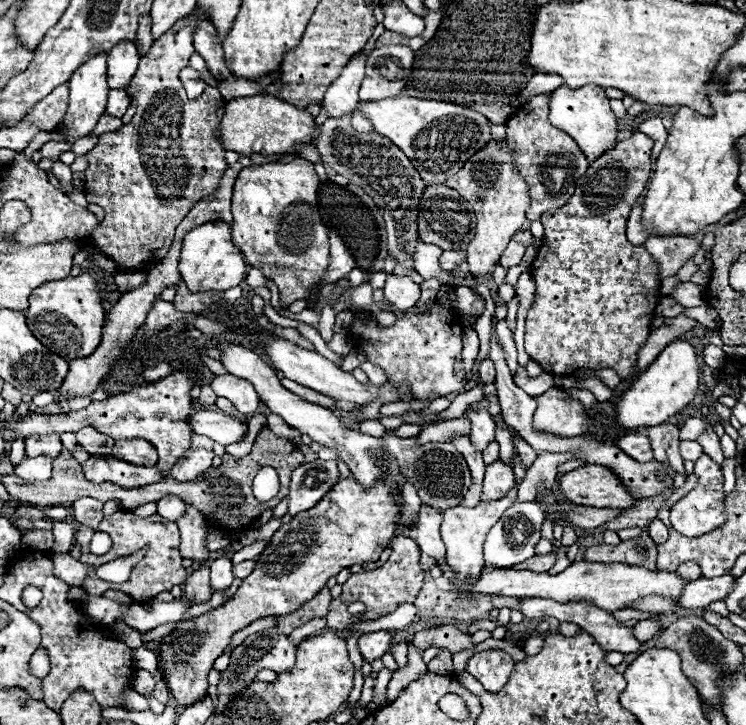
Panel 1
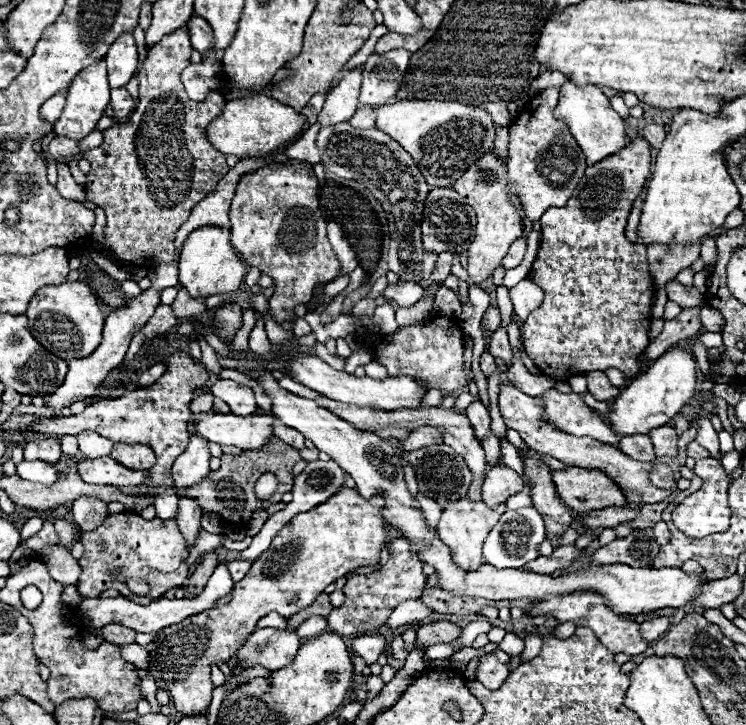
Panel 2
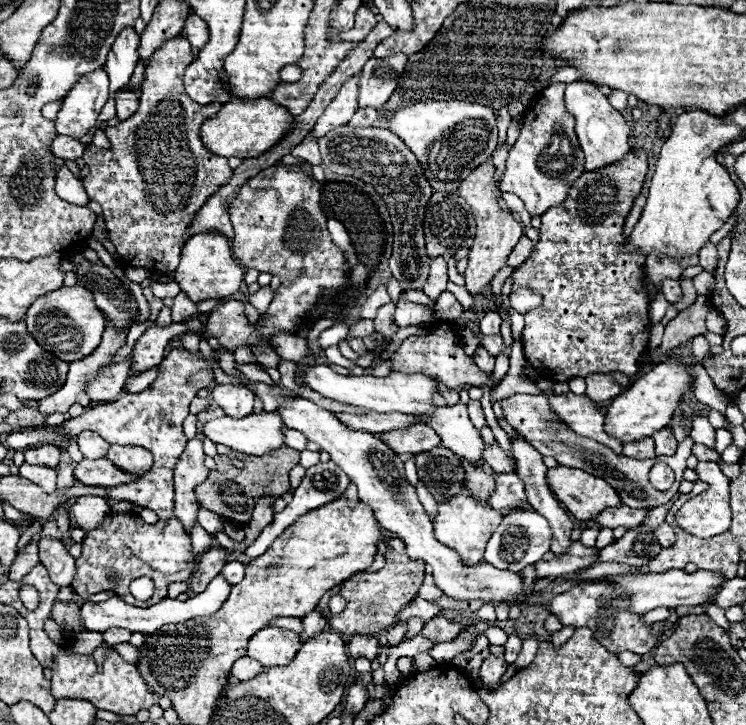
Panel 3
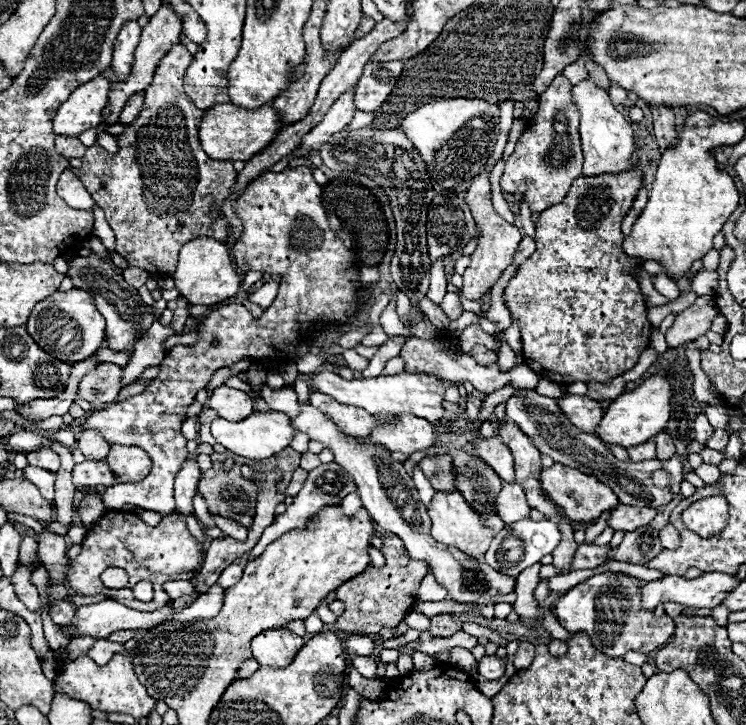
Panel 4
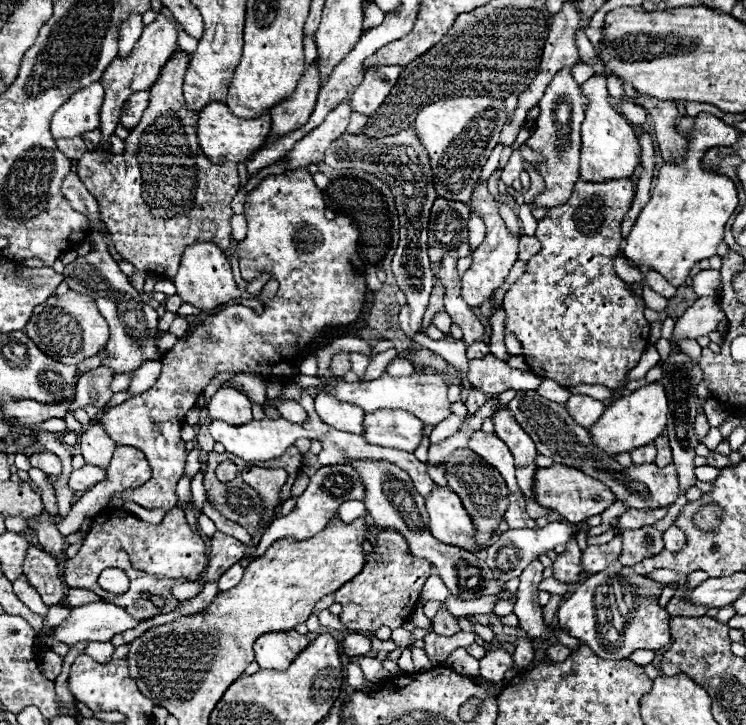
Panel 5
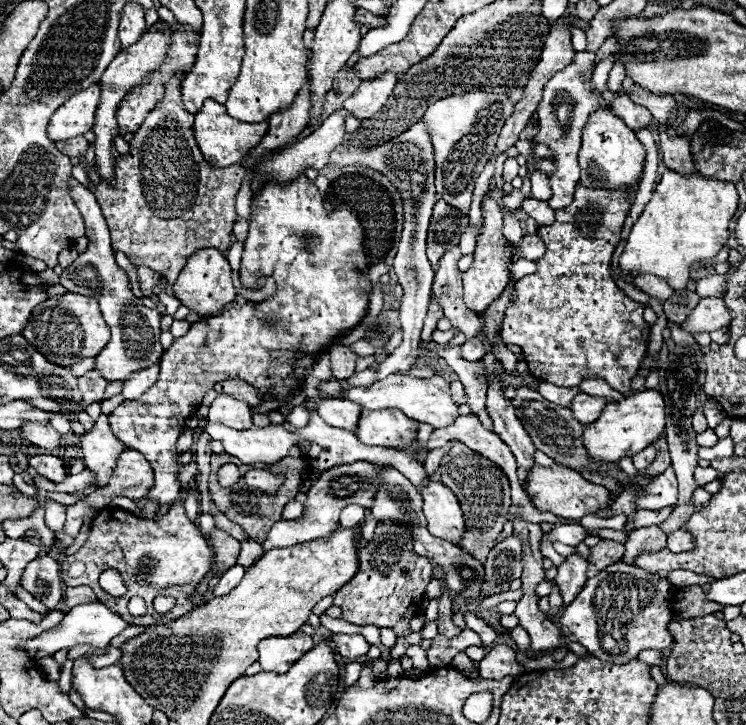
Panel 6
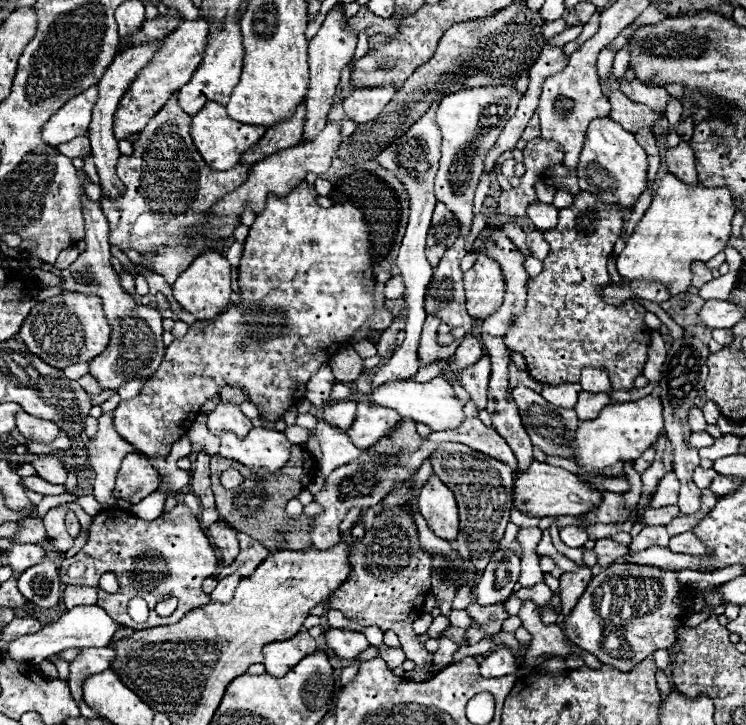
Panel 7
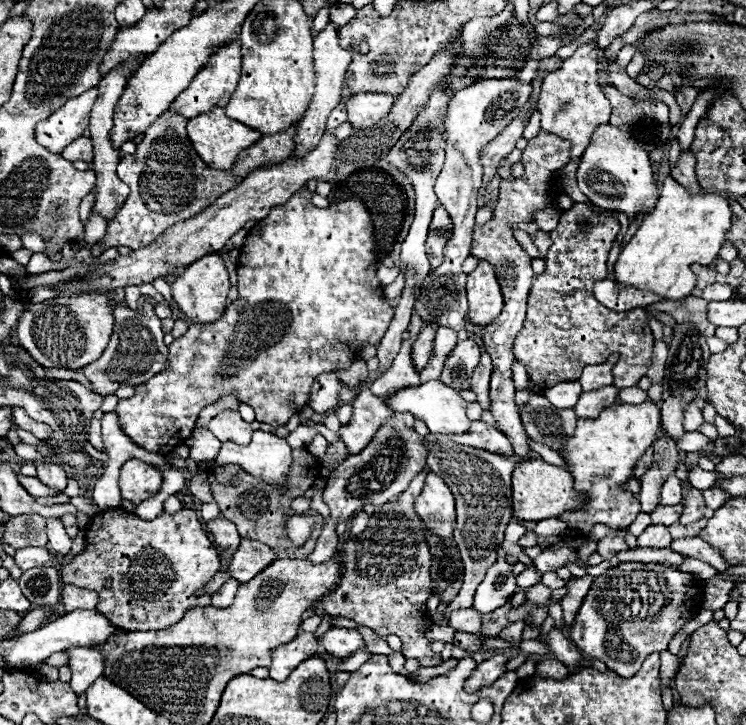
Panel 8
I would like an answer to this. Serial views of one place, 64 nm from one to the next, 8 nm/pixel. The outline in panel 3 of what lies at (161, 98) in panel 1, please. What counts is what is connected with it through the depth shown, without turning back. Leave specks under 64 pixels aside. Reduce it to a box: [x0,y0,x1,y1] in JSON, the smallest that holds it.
[82,36,234,274]

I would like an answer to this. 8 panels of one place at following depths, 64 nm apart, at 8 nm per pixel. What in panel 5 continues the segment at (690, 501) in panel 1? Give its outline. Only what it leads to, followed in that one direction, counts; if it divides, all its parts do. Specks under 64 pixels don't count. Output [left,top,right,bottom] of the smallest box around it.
[694,466,720,530]

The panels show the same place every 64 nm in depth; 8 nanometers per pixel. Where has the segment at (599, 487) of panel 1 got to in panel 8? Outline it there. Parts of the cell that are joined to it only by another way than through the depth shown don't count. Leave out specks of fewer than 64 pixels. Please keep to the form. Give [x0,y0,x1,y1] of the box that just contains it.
[512,458,584,522]

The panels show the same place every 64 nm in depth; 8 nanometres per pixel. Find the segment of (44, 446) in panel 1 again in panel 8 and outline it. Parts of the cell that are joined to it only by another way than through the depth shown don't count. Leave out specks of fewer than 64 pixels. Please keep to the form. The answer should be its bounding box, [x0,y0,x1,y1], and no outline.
[36,462,68,494]

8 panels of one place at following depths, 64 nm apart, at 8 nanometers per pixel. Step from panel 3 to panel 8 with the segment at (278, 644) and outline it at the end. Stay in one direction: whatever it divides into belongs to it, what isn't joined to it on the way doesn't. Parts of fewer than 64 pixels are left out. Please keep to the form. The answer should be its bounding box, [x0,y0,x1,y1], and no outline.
[270,632,318,682]

